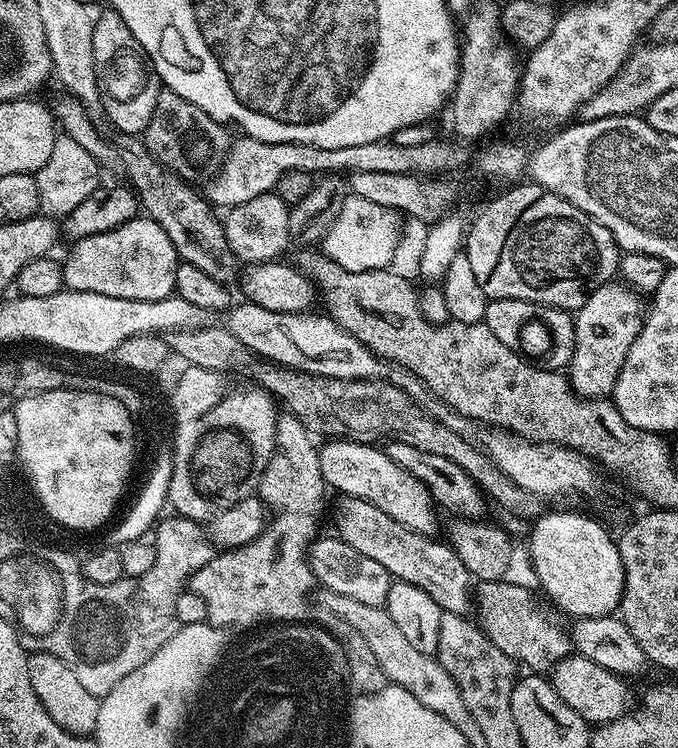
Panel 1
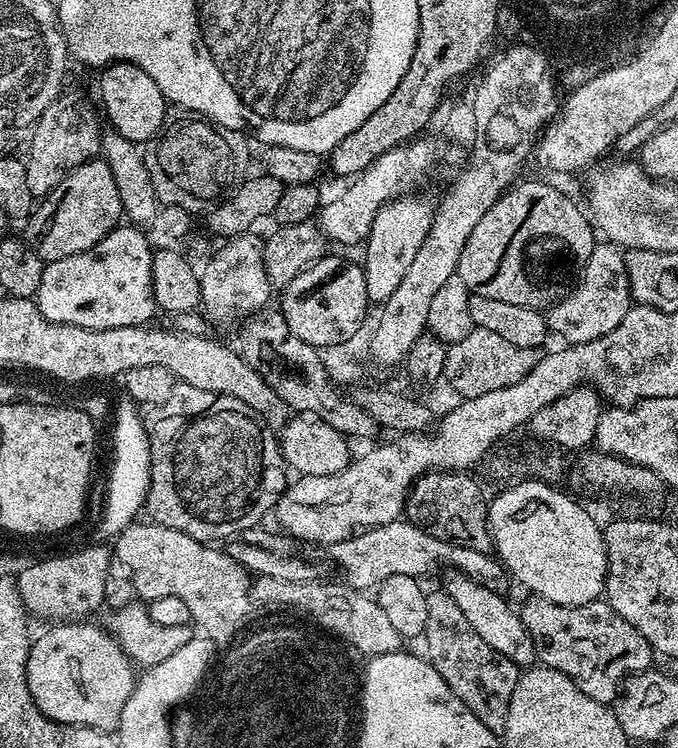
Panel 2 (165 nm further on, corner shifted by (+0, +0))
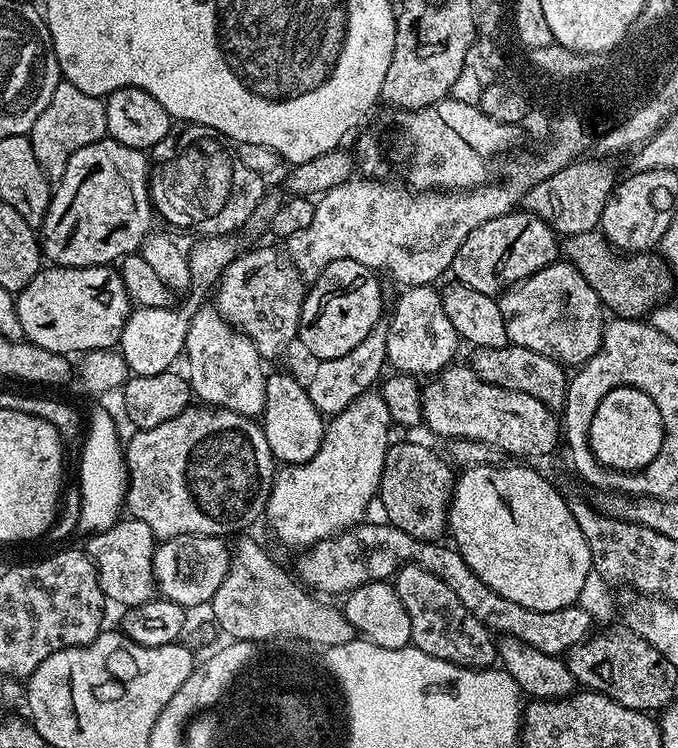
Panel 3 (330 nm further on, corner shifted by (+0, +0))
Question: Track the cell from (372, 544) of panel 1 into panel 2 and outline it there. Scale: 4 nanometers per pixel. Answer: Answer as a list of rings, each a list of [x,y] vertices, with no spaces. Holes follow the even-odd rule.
[[[455,570],[449,571],[445,576],[448,577],[442,584],[443,591],[448,592],[450,598],[454,598],[454,603],[461,608],[462,614],[466,614],[470,626],[474,626],[474,631],[488,645],[494,646],[494,650],[498,650],[498,654],[510,658],[510,662],[514,662],[521,670],[537,663],[534,642],[530,642],[530,634],[522,622],[519,611],[511,608],[504,601],[505,597],[501,593],[469,580],[468,577]]]

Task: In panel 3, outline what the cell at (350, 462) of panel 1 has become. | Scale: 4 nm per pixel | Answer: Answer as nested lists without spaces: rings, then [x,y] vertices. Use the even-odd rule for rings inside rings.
[[[276,372],[266,379],[266,402],[262,427],[266,434],[266,442],[270,442],[272,455],[281,465],[301,464],[310,462],[314,454],[318,454],[320,443],[324,440],[326,427],[325,417],[310,402],[308,389],[303,383],[300,384],[292,376],[284,372]]]

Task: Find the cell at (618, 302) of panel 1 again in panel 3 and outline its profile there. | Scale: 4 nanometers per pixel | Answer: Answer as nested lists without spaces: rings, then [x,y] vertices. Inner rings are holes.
[[[453,363],[451,366],[444,369],[435,378],[429,379],[422,388],[422,403],[424,405],[423,423],[428,424],[428,428],[436,436],[445,436],[448,442],[453,440],[477,440],[478,442],[486,442],[490,446],[500,449],[501,453],[512,456],[548,456],[556,448],[556,443],[560,440],[560,432],[562,433],[562,424],[558,419],[557,413],[553,409],[547,408],[542,402],[538,402],[538,398],[530,398],[530,394],[522,394],[521,392],[511,392],[502,386],[494,386],[488,384],[484,380],[478,378],[478,374],[467,363]]]

